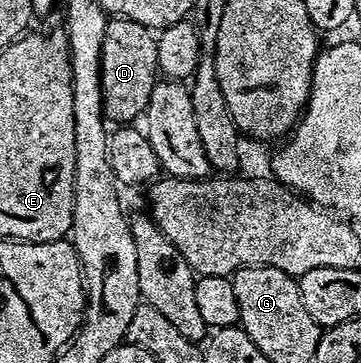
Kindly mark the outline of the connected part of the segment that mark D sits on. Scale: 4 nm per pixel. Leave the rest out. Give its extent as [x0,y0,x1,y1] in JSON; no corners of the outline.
[99,19,157,122]

